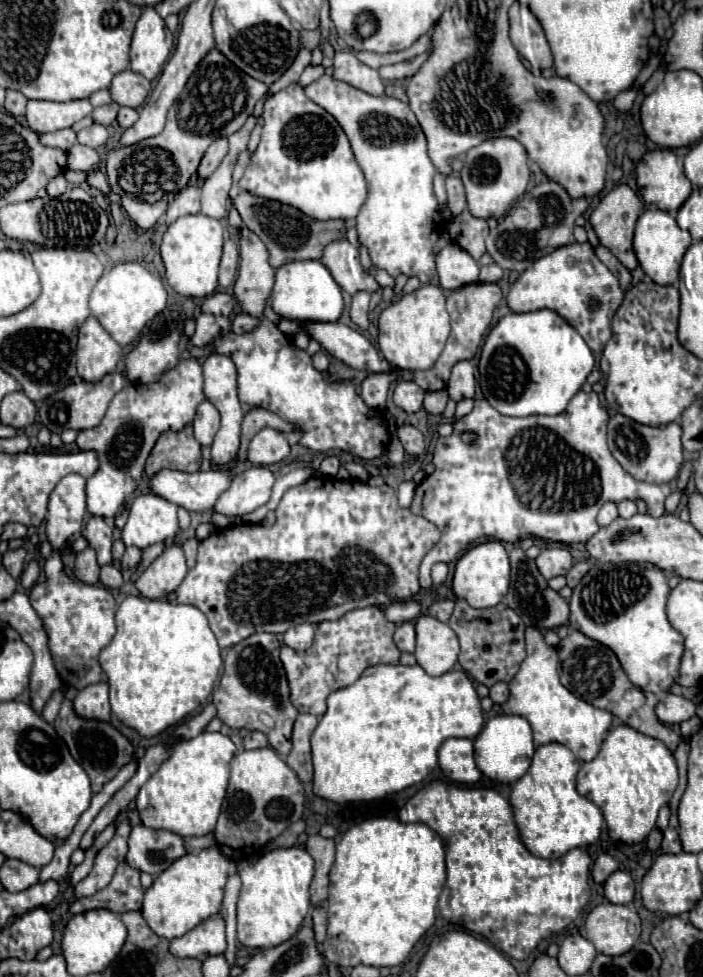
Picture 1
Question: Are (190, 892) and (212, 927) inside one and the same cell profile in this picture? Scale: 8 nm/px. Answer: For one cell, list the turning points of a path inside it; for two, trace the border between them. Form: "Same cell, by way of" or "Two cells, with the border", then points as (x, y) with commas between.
Two cells, with the border (170, 941), (180, 938), (213, 914), (222, 913)

